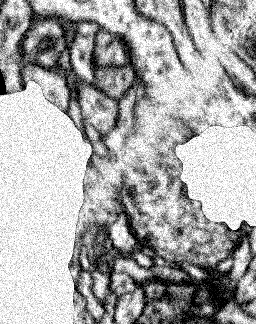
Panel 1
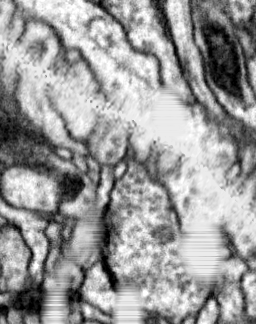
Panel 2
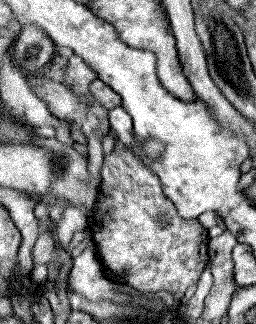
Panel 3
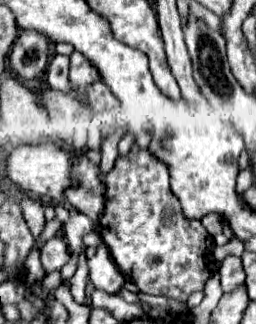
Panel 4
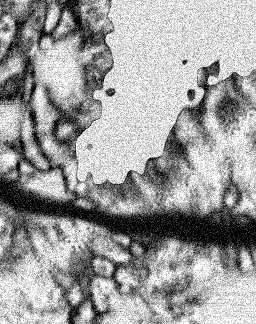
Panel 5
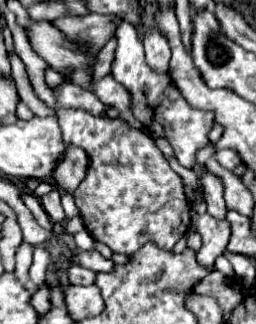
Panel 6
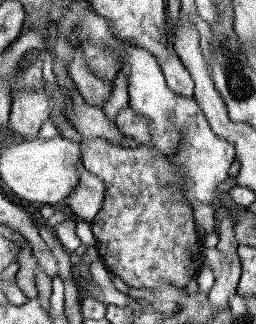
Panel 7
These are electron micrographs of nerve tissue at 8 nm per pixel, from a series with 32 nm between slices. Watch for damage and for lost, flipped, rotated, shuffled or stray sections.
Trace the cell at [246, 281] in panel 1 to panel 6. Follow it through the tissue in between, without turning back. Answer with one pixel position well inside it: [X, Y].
[215, 233]

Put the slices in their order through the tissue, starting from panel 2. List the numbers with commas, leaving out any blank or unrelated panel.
2, 3, 4, 1, 7, 6, 5

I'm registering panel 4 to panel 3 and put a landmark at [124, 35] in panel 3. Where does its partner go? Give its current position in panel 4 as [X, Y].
[120, 32]

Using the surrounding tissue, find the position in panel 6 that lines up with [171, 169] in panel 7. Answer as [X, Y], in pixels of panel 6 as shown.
[148, 142]

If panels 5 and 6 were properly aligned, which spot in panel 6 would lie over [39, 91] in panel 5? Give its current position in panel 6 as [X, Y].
[19, 39]

